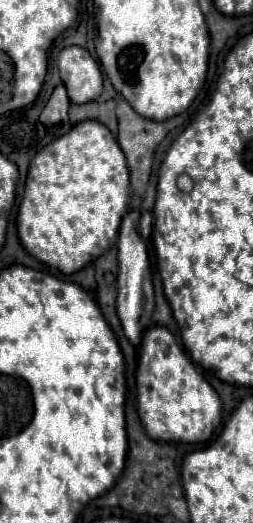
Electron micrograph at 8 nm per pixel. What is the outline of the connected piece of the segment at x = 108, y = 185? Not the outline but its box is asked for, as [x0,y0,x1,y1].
[17,121,130,275]

